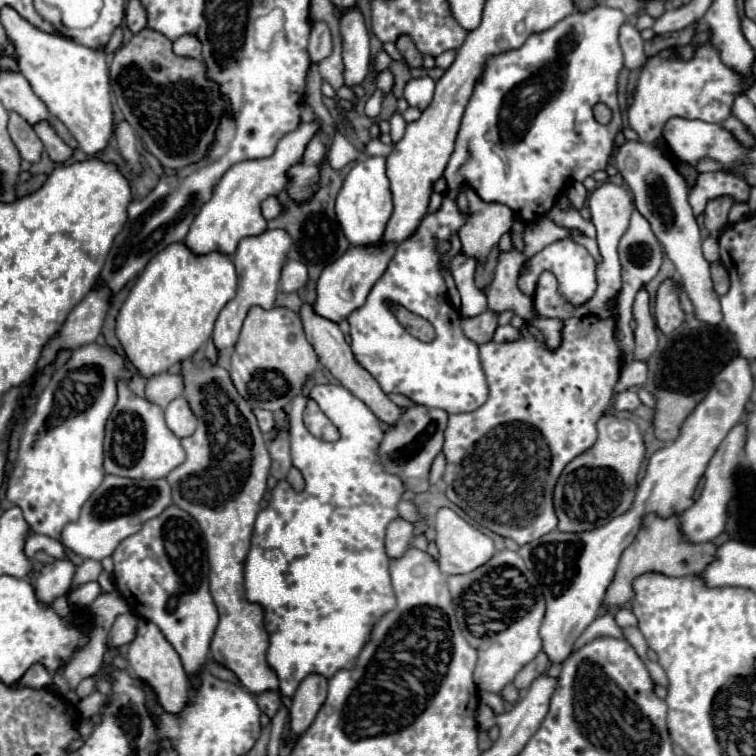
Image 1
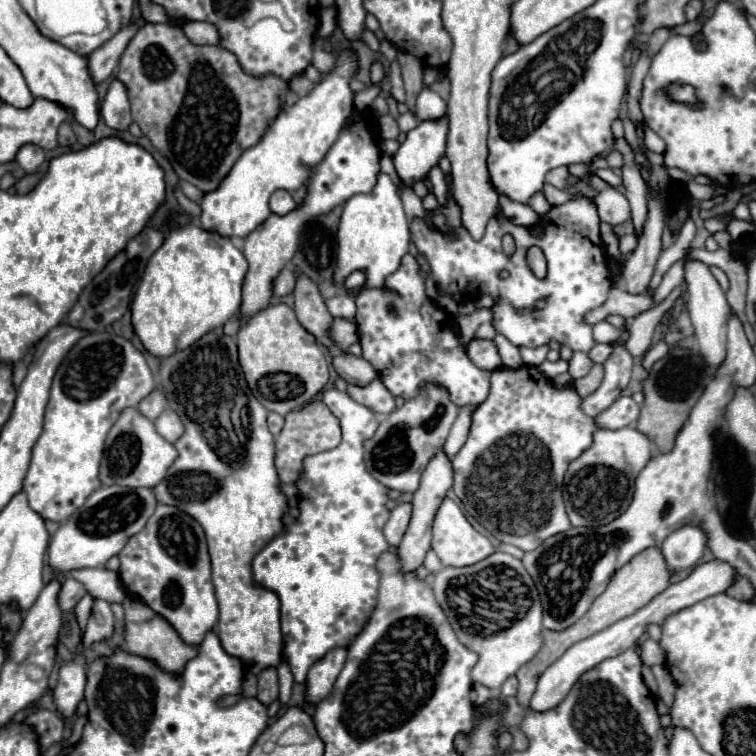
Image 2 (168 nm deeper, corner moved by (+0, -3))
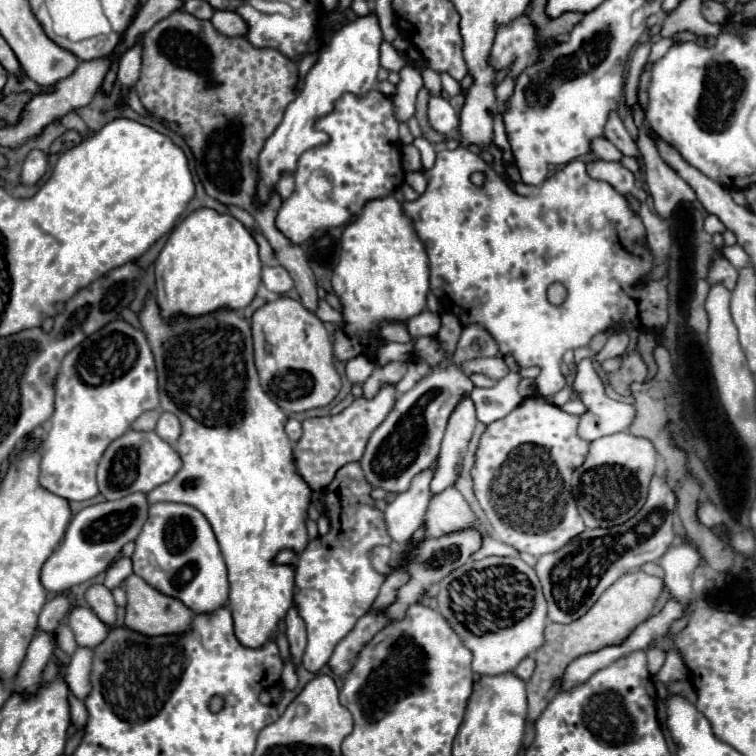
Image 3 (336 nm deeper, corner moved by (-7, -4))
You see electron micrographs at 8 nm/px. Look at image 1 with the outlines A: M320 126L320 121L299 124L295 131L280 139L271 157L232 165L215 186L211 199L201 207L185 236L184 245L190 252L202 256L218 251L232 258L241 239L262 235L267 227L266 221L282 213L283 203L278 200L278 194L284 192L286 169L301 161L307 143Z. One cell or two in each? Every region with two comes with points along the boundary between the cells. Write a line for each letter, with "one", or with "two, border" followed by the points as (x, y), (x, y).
A: two, border (277, 196), (269, 195), (259, 204), (260, 214), (266, 220)

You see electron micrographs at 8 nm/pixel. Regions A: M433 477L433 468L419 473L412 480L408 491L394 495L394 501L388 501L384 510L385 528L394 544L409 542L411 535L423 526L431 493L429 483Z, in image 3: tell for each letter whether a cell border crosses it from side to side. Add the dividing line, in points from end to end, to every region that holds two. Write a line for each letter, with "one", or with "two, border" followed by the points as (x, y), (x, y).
A: one

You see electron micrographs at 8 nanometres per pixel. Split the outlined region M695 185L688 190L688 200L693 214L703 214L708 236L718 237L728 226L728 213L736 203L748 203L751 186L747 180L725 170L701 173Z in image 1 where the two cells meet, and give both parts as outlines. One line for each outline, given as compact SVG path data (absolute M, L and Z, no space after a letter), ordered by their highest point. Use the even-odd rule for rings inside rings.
M725 170L715 173L701 173L697 176L695 185L688 190L688 200L693 214L704 214L708 201L718 197L730 197L733 204L748 203L751 186L747 180Z
M718 197L708 201L703 214L704 227L707 228L708 236L718 237L725 231L728 226L728 213L733 206L733 201L730 197Z

